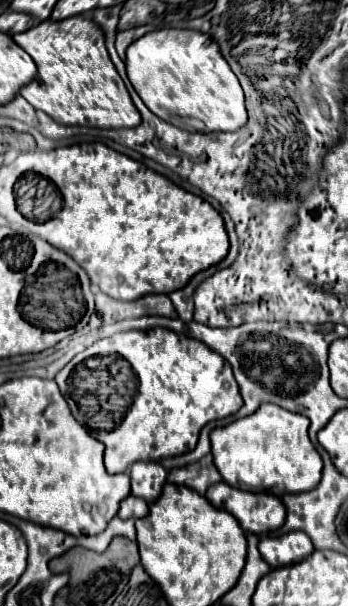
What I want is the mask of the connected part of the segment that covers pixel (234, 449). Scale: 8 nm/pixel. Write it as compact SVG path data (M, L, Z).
M263 403L245 419L237 419L225 427L211 431L213 461L225 483L251 493L303 493L317 487L323 461L307 437L309 419L305 415Z

